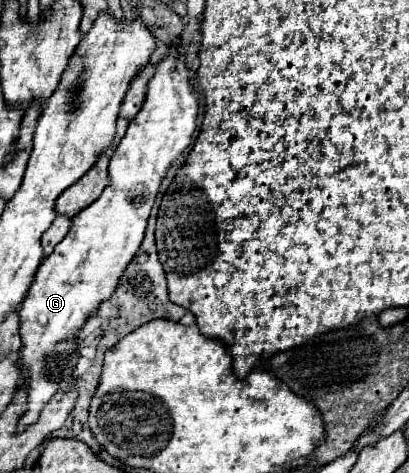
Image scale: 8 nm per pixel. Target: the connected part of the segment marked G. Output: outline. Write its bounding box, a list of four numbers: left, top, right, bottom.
[18,38,198,428]

